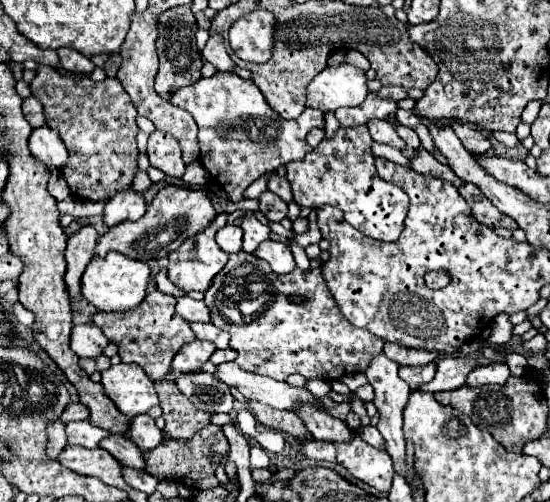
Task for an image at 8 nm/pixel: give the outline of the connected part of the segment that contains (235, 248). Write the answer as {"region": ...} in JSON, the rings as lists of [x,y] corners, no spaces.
{"region":[[[224,225],[216,233],[216,243],[226,253],[238,253],[242,249],[242,227],[240,225]]]}

